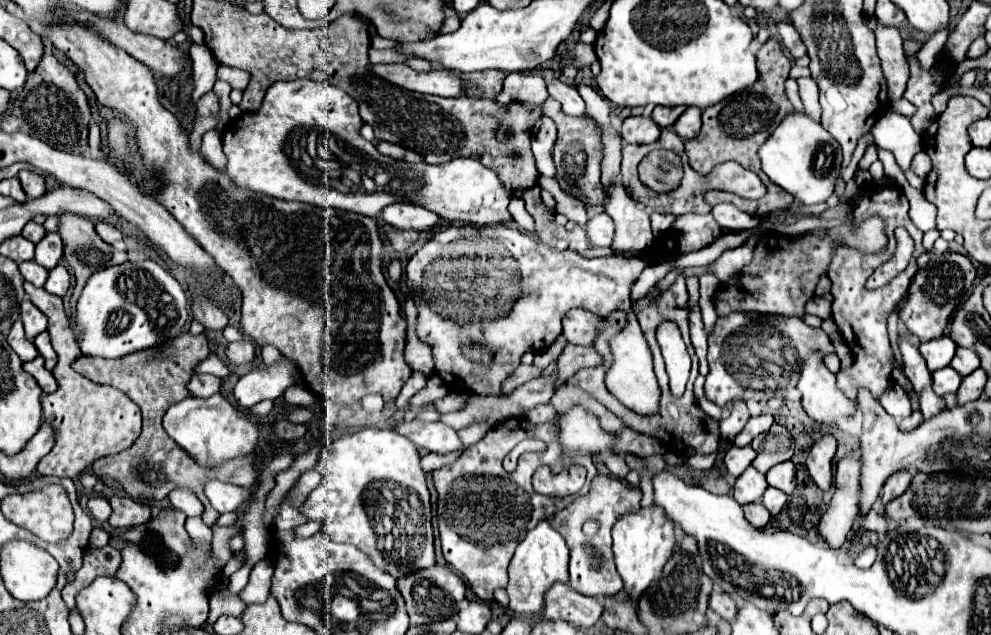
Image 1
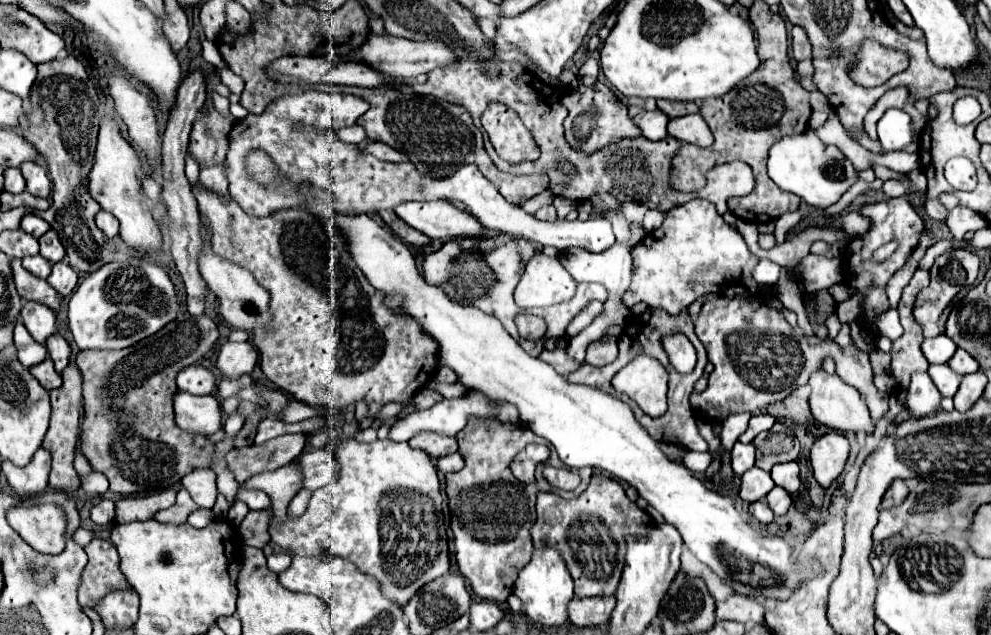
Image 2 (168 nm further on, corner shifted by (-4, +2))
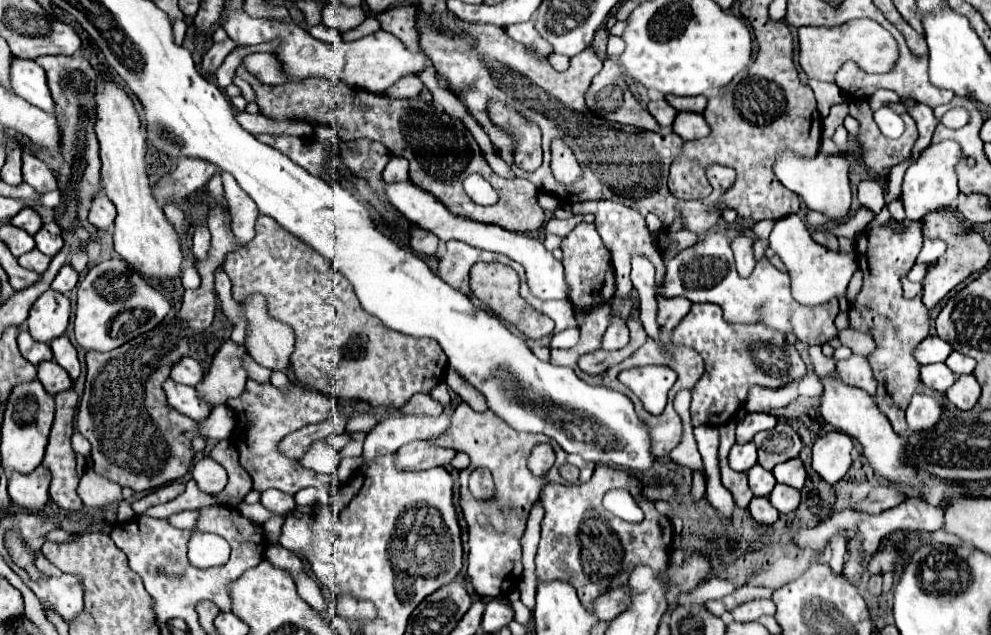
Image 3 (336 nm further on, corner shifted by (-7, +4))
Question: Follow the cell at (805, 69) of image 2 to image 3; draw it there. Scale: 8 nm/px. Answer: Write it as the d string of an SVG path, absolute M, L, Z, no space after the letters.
M815 78L809 80L809 86L811 90L815 92L815 98L817 98L817 110L821 114L821 118L825 118L829 114L829 108L833 104L841 104L841 102L847 102L847 96L839 90L839 86L835 84L825 84L825 82L819 82Z

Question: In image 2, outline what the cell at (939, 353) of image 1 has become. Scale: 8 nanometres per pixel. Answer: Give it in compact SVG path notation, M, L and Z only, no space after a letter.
M940 334L936 338L924 340L922 342L922 352L924 352L924 356L930 364L946 364L954 356L956 344L948 336Z

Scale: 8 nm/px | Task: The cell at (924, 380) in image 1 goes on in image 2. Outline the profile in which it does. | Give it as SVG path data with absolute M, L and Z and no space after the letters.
M914 372L910 388L908 388L908 400L906 406L914 416L928 416L940 408L940 392L934 386L928 372Z

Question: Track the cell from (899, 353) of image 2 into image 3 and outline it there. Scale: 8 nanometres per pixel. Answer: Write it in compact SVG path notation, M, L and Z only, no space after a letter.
M901 220L899 226L903 228L901 232L893 230L891 226L881 226L869 232L861 232L855 240L855 248L857 248L857 262L863 270L863 286L855 298L855 308L849 308L849 328L857 330L857 332L867 332L873 336L875 340L875 350L867 356L867 362L873 370L873 376L877 380L877 394L875 394L875 402L879 406L879 410L889 418L889 422L893 424L893 430L897 434L905 432L905 410L911 402L913 394L929 394L933 398L937 398L939 406L943 412L947 412L945 408L945 394L941 392L933 392L927 390L925 386L921 386L919 380L919 362L913 358L913 350L915 346L929 336L929 310L925 308L925 304L921 304L921 300L905 300L903 298L903 290L901 290L901 278L913 268L917 254L921 252L923 240L921 240L921 224L915 220Z

